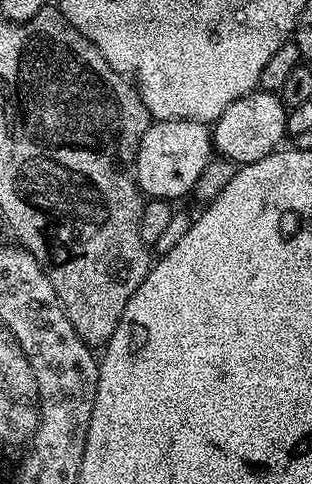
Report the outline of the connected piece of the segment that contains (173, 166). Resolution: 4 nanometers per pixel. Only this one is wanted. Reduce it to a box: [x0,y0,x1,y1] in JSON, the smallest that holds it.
[137,119,214,201]

